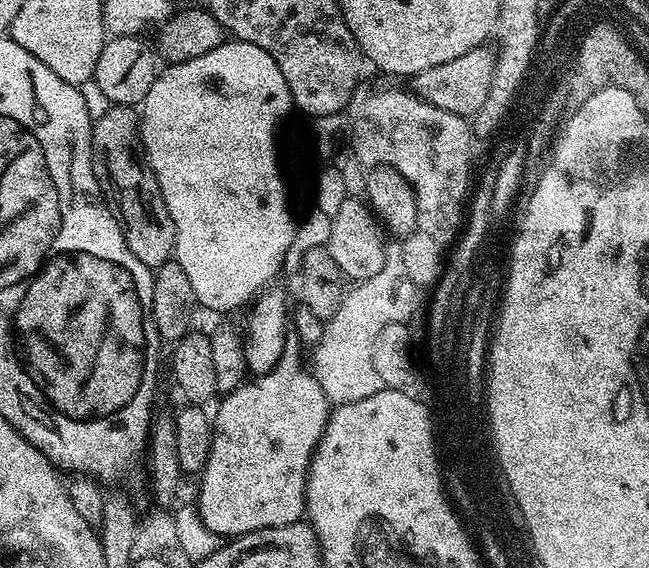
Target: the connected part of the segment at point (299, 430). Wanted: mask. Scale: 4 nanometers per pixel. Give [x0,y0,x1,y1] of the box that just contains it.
[194,286,330,538]

